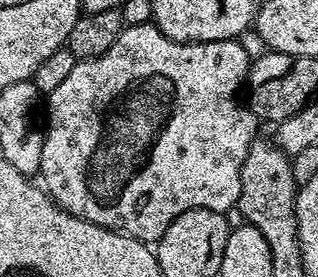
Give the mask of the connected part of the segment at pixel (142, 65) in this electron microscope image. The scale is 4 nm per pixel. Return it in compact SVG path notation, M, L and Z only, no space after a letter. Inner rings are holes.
M153 22L143 23L142 25L134 25L133 27L125 26L123 33L118 37L118 41L114 41L114 45L110 45L110 49L106 49L104 55L100 55L97 59L81 59L74 65L74 69L70 69L70 74L66 76L66 81L62 81L62 85L58 85L58 89L54 89L47 96L46 99L46 130L44 132L44 144L42 145L42 161L40 162L40 169L38 172L39 178L44 178L42 182L43 190L51 195L52 200L55 201L57 207L61 207L64 211L68 211L74 217L90 221L99 227L105 227L111 231L122 231L131 239L139 239L141 243L154 245L162 237L162 233L166 233L166 229L170 225L170 221L174 221L182 213L186 213L195 207L202 209L210 209L211 211L223 211L225 213L231 212L240 202L240 190L242 189L242 181L240 174L242 173L242 165L246 161L246 153L250 149L252 140L257 138L258 131L256 131L257 120L254 118L253 112L247 106L240 104L240 99L236 94L239 93L240 87L245 86L248 78L248 69L250 66L250 54L246 48L240 44L236 39L223 39L222 41L210 41L209 43L179 43L170 37L166 37L157 29Z

